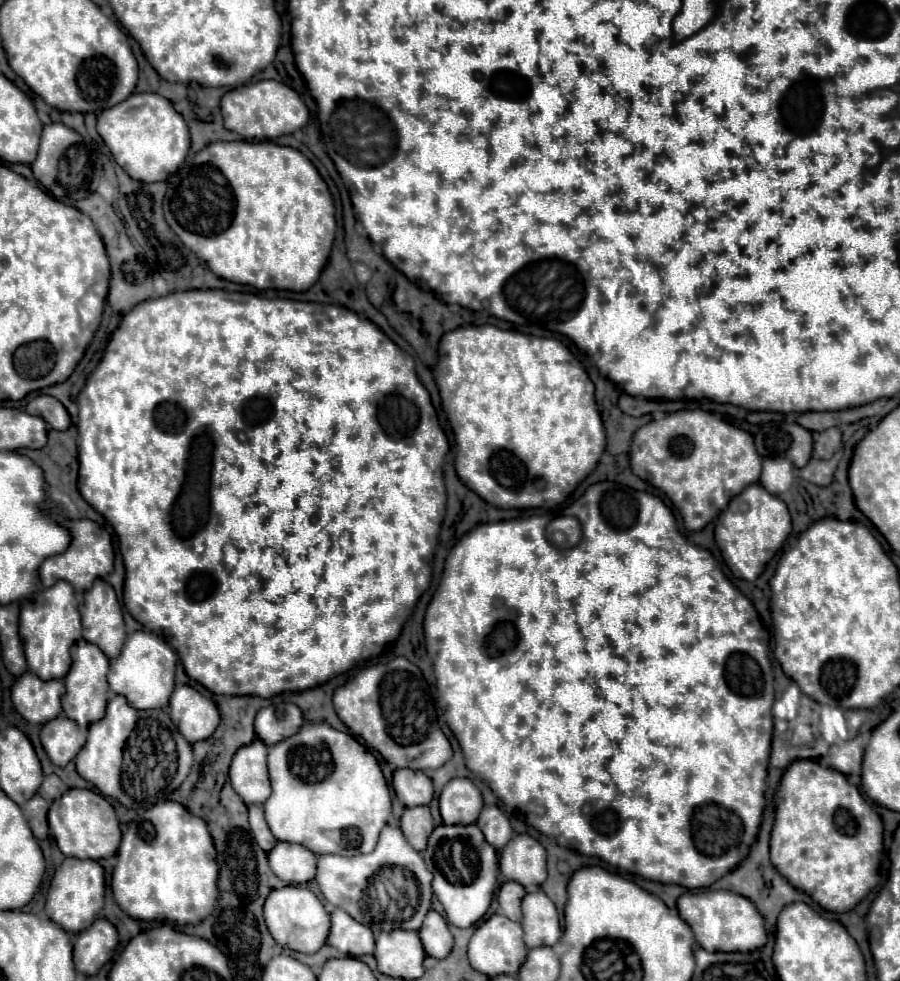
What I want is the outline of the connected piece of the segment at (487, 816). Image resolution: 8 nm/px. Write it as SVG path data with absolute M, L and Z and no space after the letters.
M484 807L476 825L482 829L486 841L496 849L502 849L512 839L510 821L498 807Z

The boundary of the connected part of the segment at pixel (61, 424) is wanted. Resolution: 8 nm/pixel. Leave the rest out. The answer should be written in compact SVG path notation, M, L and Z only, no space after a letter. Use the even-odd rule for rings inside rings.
M38 395L34 397L28 405L26 405L26 411L30 415L38 415L42 419L46 419L46 423L56 429L56 431L66 431L70 427L70 415L66 415L66 407L50 397L50 395ZM66 419L68 419L68 425L66 425Z

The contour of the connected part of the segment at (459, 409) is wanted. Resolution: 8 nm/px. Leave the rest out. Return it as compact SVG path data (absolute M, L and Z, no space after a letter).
M468 325L468 327L458 327L454 331L444 333L438 349L438 369L436 369L436 383L440 389L442 397L442 407L448 415L448 421L454 431L454 439L458 445L456 453L456 473L458 477L466 483L468 489L476 491L484 501L490 501L502 509L530 509L530 507L556 507L560 505L568 493L582 481L592 469L596 467L598 459L606 447L606 435L604 435L604 425L600 419L600 413L596 411L596 401L594 401L594 383L590 381L586 369L580 365L580 361L572 355L572 351L558 339L552 337L534 337L534 335L524 335L518 331L504 331L494 325Z

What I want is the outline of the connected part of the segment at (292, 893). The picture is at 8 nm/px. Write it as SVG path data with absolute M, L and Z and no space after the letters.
M288 885L282 889L274 889L264 903L264 919L268 931L272 933L278 945L290 947L292 951L300 951L300 953L316 953L326 943L326 937L330 933L328 911L310 889L302 889L302 887Z

